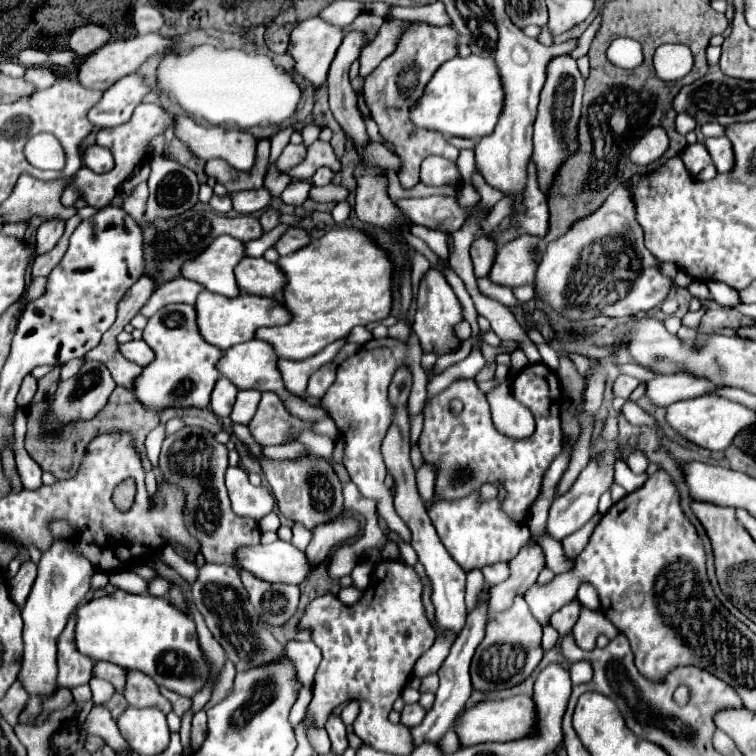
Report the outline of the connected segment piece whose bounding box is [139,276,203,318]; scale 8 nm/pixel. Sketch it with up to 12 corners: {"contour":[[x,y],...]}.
{"contour":[[177,276],[151,294],[139,314],[149,318],[171,302],[195,304],[203,288]]}

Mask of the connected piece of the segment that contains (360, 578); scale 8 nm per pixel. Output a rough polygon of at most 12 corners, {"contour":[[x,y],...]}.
{"contour":[[359,562],[351,572],[353,586],[367,588],[371,564]]}

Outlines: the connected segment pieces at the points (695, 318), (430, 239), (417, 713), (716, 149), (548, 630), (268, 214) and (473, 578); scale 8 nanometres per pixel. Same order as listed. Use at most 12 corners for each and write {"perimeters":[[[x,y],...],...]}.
{"perimeters":[[[704,307],[688,311],[681,320],[682,325],[698,330]],[[413,224],[421,238],[437,256],[449,258],[447,232]],[[407,704],[401,710],[405,726],[417,726],[427,710],[421,704]],[[725,136],[707,138],[705,146],[717,172],[733,168],[731,142]],[[543,626],[543,644],[549,652],[557,644],[559,632],[553,626]],[[269,208],[261,214],[263,230],[273,230],[281,218],[279,210]],[[479,568],[466,577],[465,603],[467,613],[476,604],[484,585]]]}

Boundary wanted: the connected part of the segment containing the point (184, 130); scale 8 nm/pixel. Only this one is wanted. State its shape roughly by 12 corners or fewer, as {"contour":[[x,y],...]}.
{"contour":[[179,116],[175,136],[203,160],[249,170],[257,140]]}

